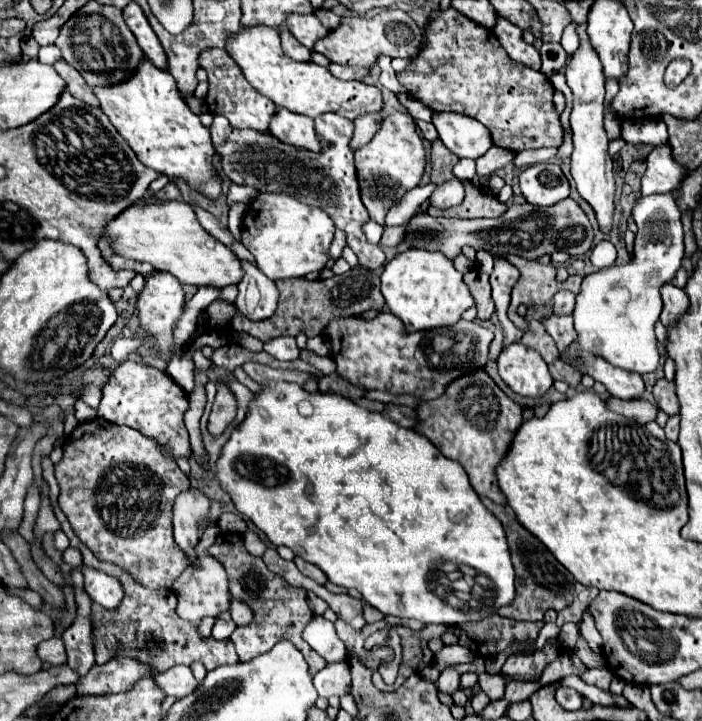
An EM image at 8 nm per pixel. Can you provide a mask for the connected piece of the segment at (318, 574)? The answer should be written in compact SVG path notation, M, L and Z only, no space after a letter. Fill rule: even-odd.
M294 558L294 564L298 566L298 570L300 570L304 576L308 576L308 578L316 580L318 584L326 584L326 582L328 582L326 574L324 574L318 566L314 566L314 564L310 564L310 562L302 560L302 558Z

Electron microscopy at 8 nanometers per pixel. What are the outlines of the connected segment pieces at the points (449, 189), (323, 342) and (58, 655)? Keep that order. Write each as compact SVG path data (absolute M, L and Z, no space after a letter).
M452 178L450 182L440 184L434 194L430 196L432 206L436 208L450 208L450 206L458 206L464 200L464 184L458 178Z
M314 336L308 340L308 350L320 354L320 356L330 356L330 342L324 336Z
M50 638L50 640L42 642L42 646L38 646L38 656L52 666L60 666L60 664L68 662L62 638Z

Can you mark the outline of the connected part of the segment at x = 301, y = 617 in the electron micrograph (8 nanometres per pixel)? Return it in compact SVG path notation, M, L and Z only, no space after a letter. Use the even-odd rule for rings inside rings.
M226 532L220 534L216 538L216 542L210 546L210 556L216 558L226 574L228 574L228 586L230 586L230 594L242 602L246 602L252 612L254 612L254 620L248 626L237 627L230 636L238 656L242 662L248 662L264 652L268 652L276 642L288 638L292 642L298 640L298 650L304 654L308 666L310 666L310 674L314 676L318 670L324 668L324 658L320 654L316 654L304 640L302 640L302 630L304 626L312 620L312 612L308 608L306 602L306 590L304 588L294 588L290 586L286 580L282 580L280 576L272 574L266 564L262 562L262 558L254 558L248 554L248 550L242 544L242 536L238 532Z

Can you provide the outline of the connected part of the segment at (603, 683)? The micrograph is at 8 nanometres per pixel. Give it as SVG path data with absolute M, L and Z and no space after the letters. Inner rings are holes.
M590 668L590 670L586 670L584 674L580 674L580 678L582 678L586 684L592 684L592 686L604 690L604 692L608 692L610 682L612 682L612 676L614 676L614 674L610 674L608 668Z

